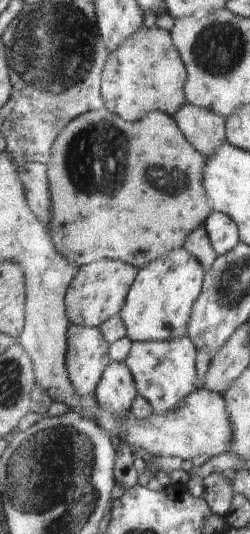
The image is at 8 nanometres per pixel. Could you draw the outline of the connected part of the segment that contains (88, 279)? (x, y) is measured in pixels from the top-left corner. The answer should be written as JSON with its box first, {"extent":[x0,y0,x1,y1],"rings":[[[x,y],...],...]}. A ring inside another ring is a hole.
{"extent":[67,260,140,328],"rings":[[[100,260],[82,267],[67,295],[67,310],[71,322],[101,328],[108,320],[121,315],[140,272],[136,266],[120,260]]]}

